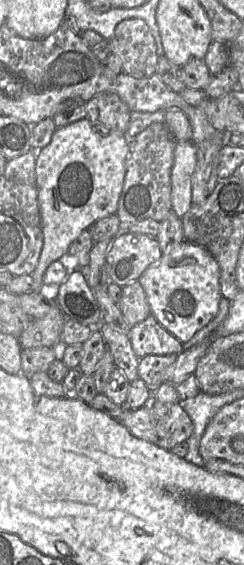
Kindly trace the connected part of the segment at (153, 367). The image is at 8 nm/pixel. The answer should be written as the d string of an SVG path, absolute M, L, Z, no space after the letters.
M178 354L146 355L139 358L138 377L143 380L151 392L168 381L172 375Z

